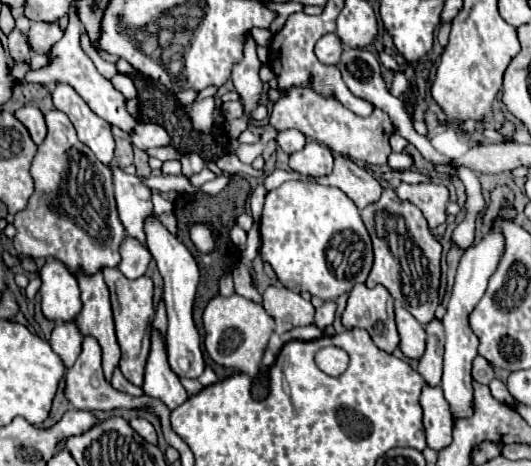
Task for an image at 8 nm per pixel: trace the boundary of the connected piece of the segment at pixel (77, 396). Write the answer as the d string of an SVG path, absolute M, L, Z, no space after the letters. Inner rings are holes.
M87 335L85 341L83 341L83 351L79 355L79 359L75 361L75 365L71 369L67 369L67 375L65 375L65 395L67 399L73 403L73 407L77 409L83 409L83 411L111 411L111 409L119 409L119 407L125 407L125 409L145 409L149 413L153 413L155 417L159 417L159 421L163 423L163 437L165 441L169 443L169 439L181 439L177 433L171 431L171 423L169 423L169 415L171 411L167 409L167 405L155 397L149 397L149 395L139 395L139 397L133 397L129 393L121 393L117 389L113 389L105 375L103 375L103 369L101 369L101 347L97 343L95 337Z

